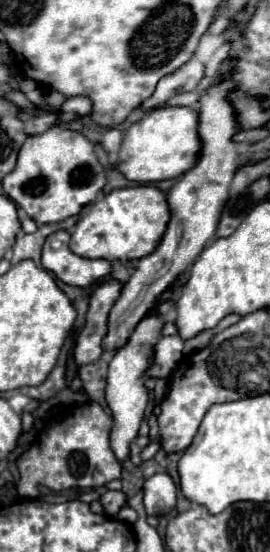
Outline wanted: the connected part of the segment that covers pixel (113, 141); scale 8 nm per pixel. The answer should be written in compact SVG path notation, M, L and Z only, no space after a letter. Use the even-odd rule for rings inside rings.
M108 129L104 135L102 135L102 145L108 153L108 159L110 159L110 165L116 167L116 161L118 161L118 151L120 151L120 143L122 143L122 133L118 129Z

